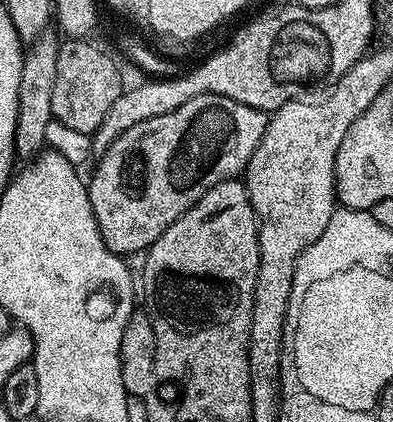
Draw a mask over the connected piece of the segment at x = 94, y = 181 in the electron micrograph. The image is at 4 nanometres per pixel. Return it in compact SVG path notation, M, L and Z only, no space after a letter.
M202 94L185 104L181 104L181 108L177 108L177 112L165 112L165 116L153 116L149 120L141 120L137 124L133 124L133 128L125 131L101 155L98 159L99 167L96 168L95 175L89 178L87 195L93 208L93 216L97 220L99 231L107 247L115 254L124 256L135 254L138 250L139 253L145 252L157 240L157 236L161 236L161 232L165 232L165 228L169 228L169 224L173 224L173 220L181 217L188 208L193 204L197 204L197 200L201 200L201 196L205 196L205 192L209 192L209 188L213 188L222 182L230 182L238 179L246 171L253 152L261 144L261 136L265 136L267 120L268 115L264 111L258 110L257 108L249 108L249 104L237 104L237 100L229 100L225 96L217 96L216 94Z

